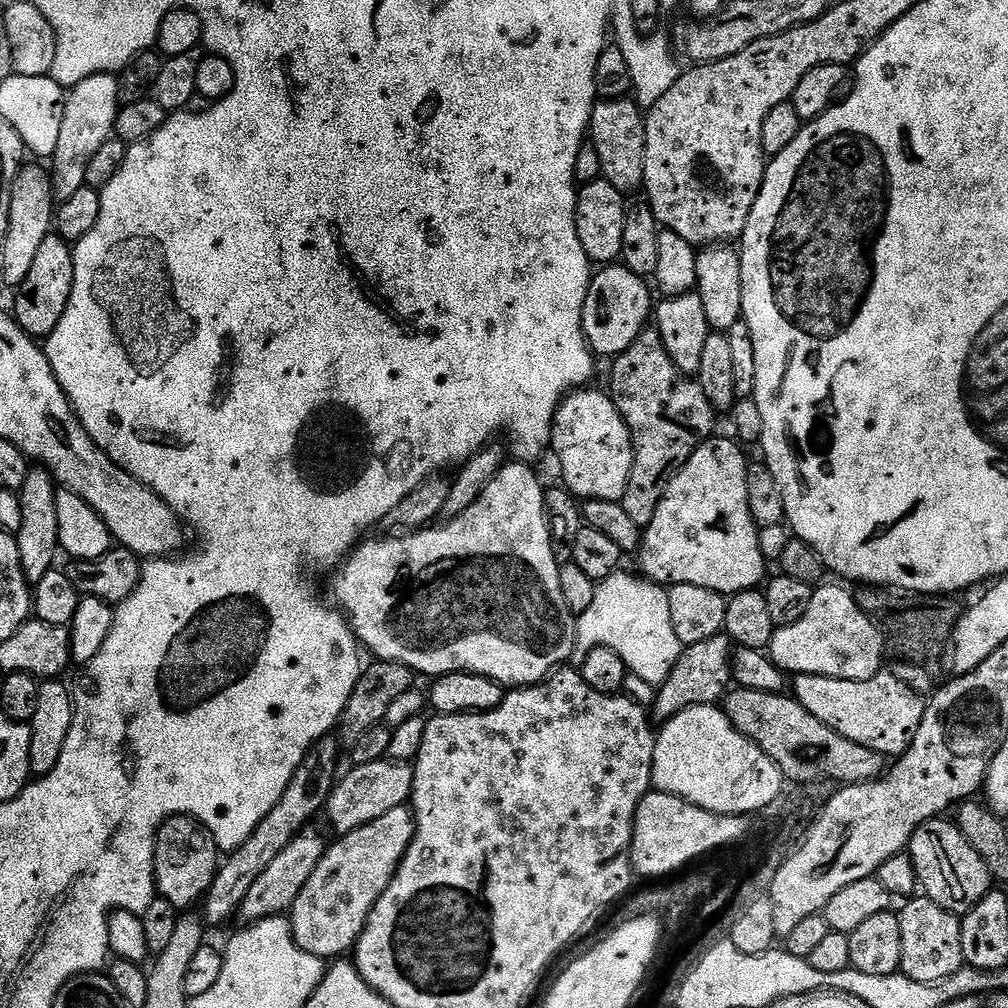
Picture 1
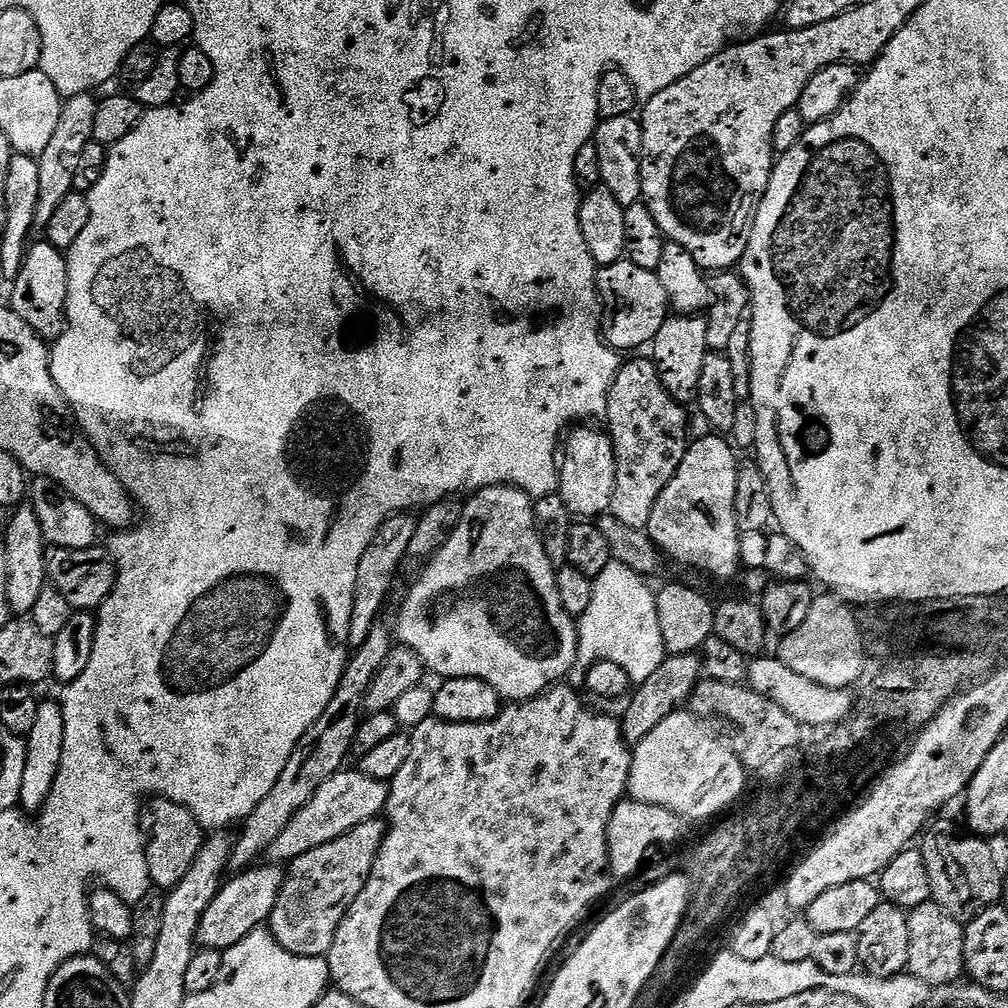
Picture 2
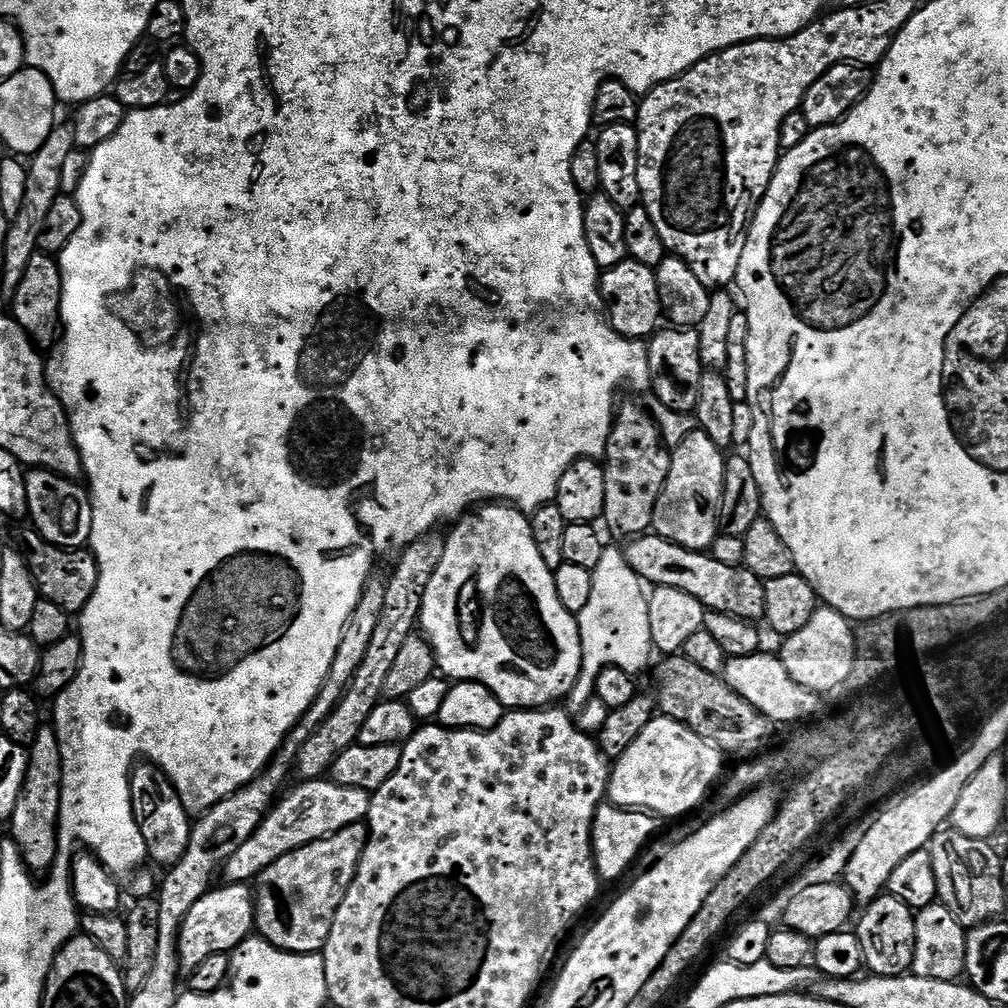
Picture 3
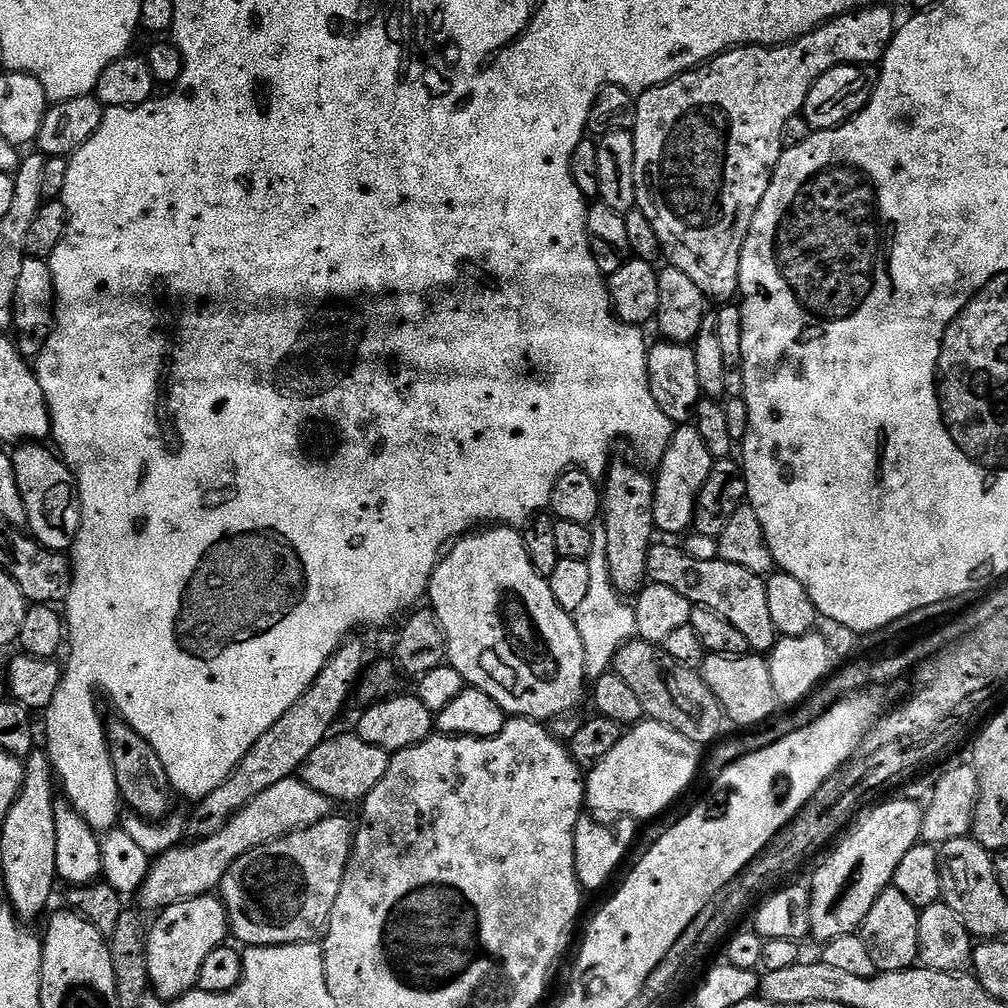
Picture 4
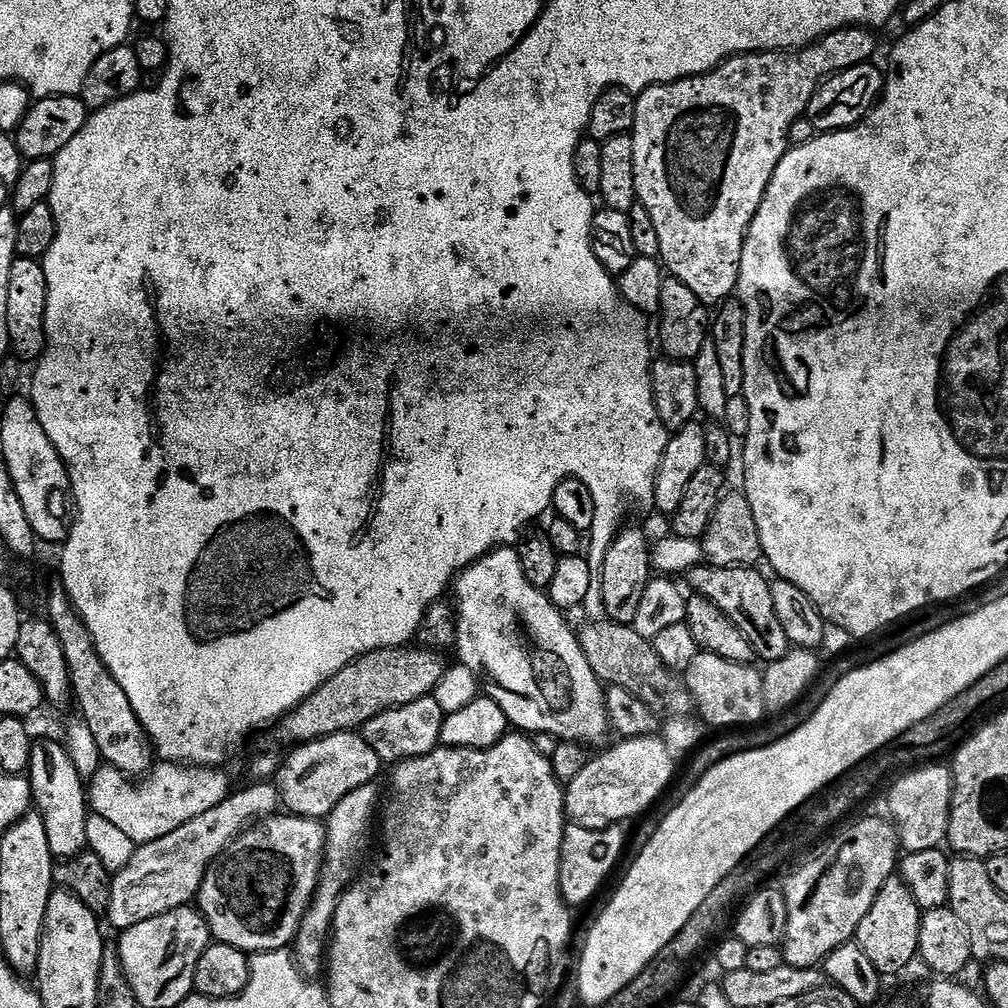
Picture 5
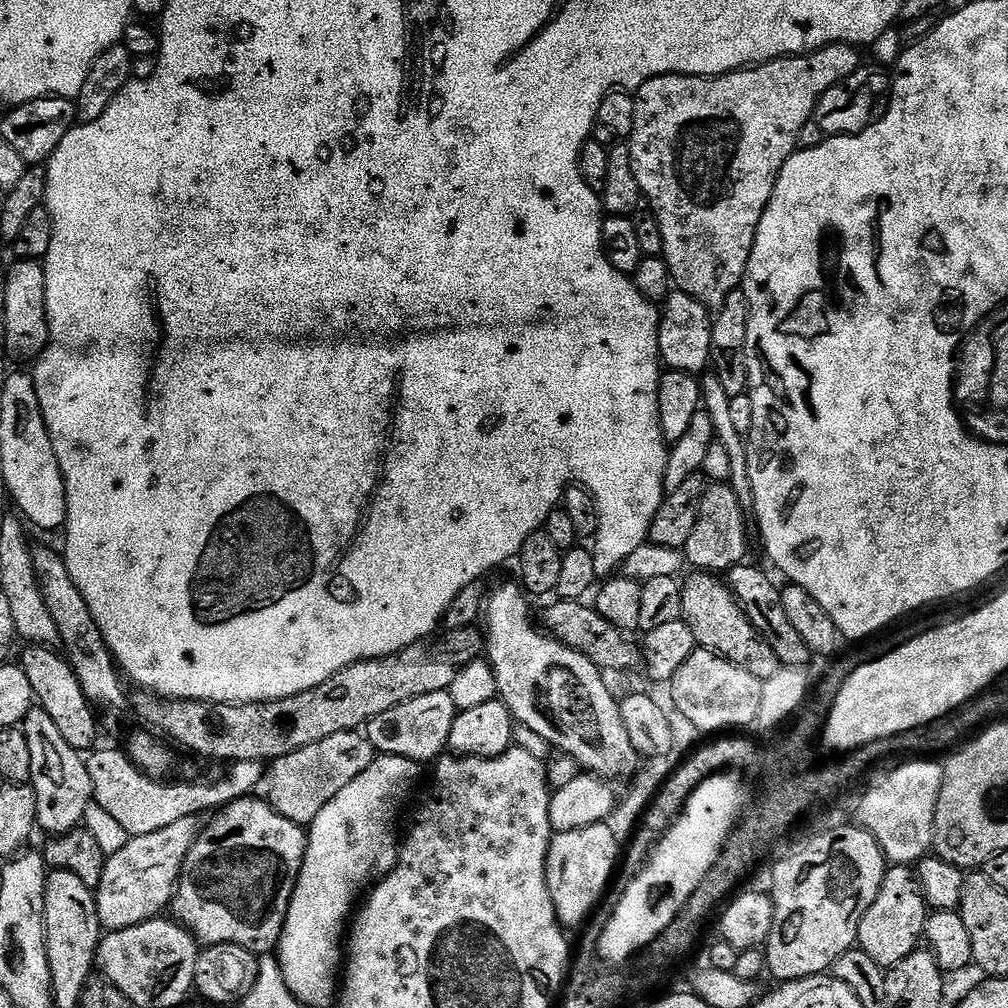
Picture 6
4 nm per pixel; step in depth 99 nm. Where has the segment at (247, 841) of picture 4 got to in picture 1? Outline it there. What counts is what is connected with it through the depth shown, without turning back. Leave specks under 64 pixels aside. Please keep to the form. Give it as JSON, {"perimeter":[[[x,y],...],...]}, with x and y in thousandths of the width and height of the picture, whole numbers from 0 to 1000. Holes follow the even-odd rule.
{"perimeter":[[[382,752],[346,763],[342,770],[340,767],[334,773],[323,799],[323,810],[325,806],[325,813],[333,827],[355,823],[355,819],[363,819],[363,815],[371,815],[371,812],[379,812],[379,808],[387,804],[400,802],[409,793],[408,757]]]}

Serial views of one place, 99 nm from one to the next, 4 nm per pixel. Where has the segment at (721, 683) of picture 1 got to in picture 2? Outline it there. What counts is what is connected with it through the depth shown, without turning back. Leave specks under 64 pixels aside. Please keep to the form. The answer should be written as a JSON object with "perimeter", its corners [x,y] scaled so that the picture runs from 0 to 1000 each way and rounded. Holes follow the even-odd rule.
{"perimeter":[[[660,650],[657,661],[653,661],[653,665],[649,665],[649,669],[645,669],[645,673],[641,673],[641,677],[634,679],[623,690],[621,708],[614,711],[619,735],[624,740],[637,736],[637,732],[641,732],[641,728],[645,728],[645,724],[649,724],[656,716],[661,716],[665,708],[676,705],[686,695],[687,686],[695,674],[696,655],[693,650]]]}

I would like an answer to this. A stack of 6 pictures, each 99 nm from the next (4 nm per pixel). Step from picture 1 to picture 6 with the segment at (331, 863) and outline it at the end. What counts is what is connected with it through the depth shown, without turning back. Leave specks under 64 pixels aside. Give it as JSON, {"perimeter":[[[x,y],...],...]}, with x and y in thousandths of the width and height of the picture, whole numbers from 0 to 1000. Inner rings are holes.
{"perimeter":[[[250,788],[242,790],[217,803],[210,810],[211,813],[201,818],[183,852],[169,905],[199,938],[231,937],[255,946],[270,946],[278,936],[288,891],[300,863],[306,831],[299,818],[288,815],[288,812],[280,812],[280,808],[268,801],[265,793],[254,792]]]}

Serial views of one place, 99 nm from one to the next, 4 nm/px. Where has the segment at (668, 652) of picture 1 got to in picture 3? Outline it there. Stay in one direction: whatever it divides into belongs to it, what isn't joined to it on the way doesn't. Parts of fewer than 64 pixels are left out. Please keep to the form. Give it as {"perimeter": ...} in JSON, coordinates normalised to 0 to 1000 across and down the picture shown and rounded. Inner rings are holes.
{"perimeter":[[[600,543],[597,558],[587,564],[589,585],[585,585],[585,594],[573,609],[575,636],[577,637],[577,661],[573,677],[562,691],[562,705],[570,712],[581,704],[581,696],[591,688],[593,669],[602,663],[616,663],[628,669],[634,669],[649,651],[645,633],[645,605],[643,587],[635,570],[621,558],[614,543]]]}

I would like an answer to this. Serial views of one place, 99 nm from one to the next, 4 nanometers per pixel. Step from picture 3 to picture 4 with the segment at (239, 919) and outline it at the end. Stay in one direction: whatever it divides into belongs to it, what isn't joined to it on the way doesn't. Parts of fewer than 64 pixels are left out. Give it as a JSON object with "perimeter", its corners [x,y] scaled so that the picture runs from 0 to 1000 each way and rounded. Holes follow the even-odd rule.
{"perimeter":[[[207,887],[193,889],[191,893],[178,893],[175,897],[162,902],[150,914],[147,921],[147,938],[143,942],[143,958],[147,966],[147,974],[150,983],[164,994],[180,992],[191,983],[196,977],[196,966],[200,966],[200,958],[212,942],[223,939],[227,932],[228,922],[226,919],[226,905],[222,902],[222,894],[217,888]]]}

